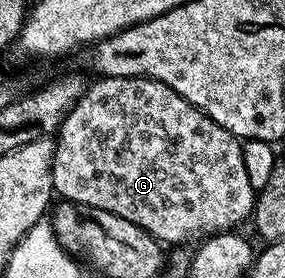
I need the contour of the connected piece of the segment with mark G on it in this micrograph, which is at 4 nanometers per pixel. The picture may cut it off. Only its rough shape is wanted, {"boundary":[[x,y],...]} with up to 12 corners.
{"boundary":[[98,80],[60,200],[164,245],[255,209],[243,143],[169,85]]}

